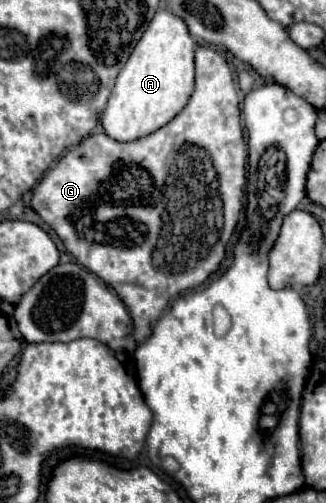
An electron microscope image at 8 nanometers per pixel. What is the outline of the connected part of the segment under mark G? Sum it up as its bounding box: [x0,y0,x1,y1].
[33,47,247,343]

